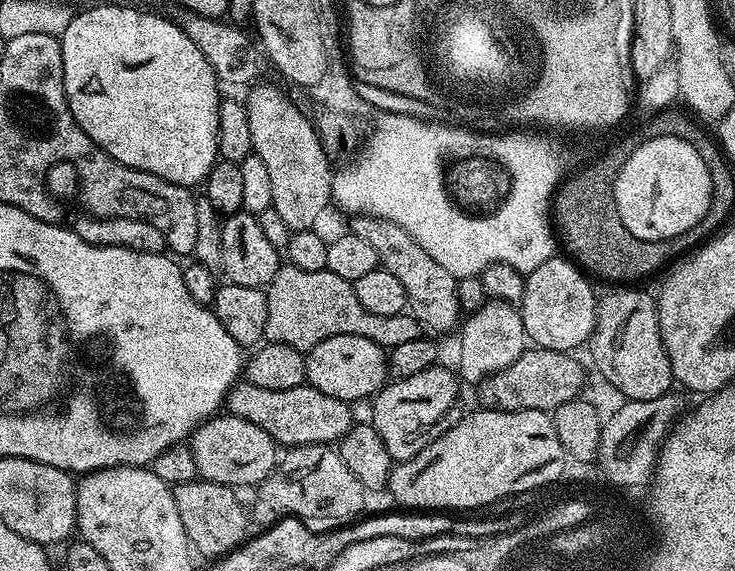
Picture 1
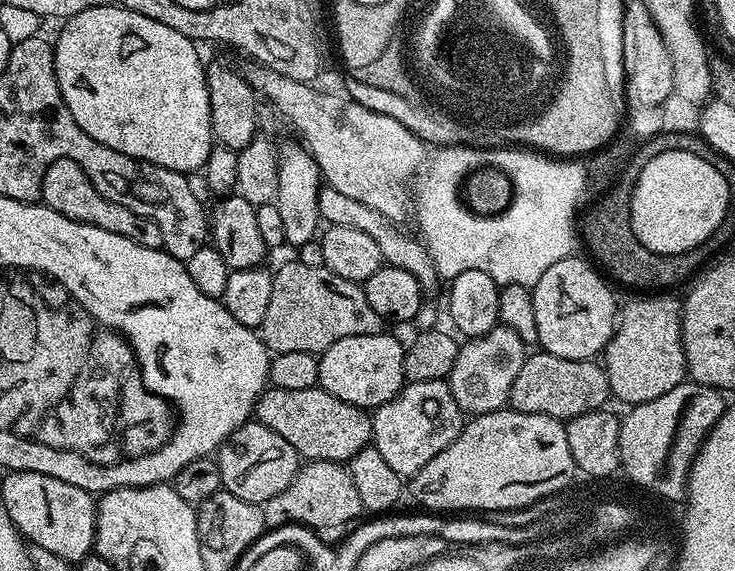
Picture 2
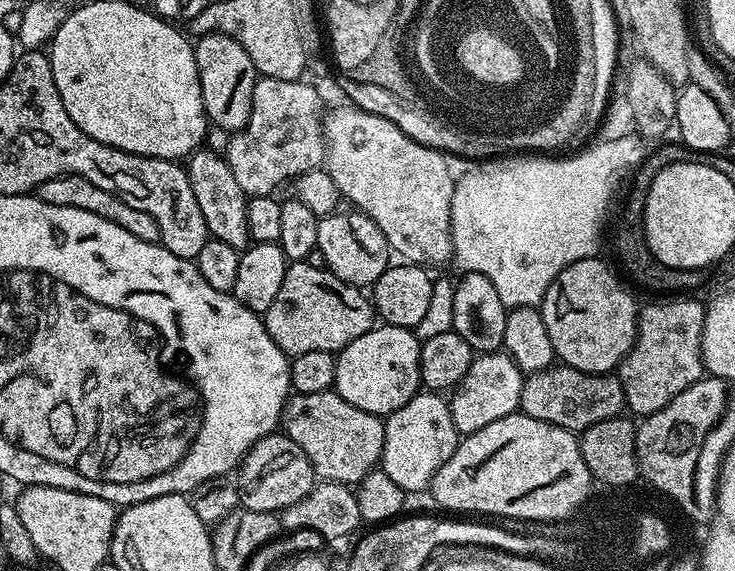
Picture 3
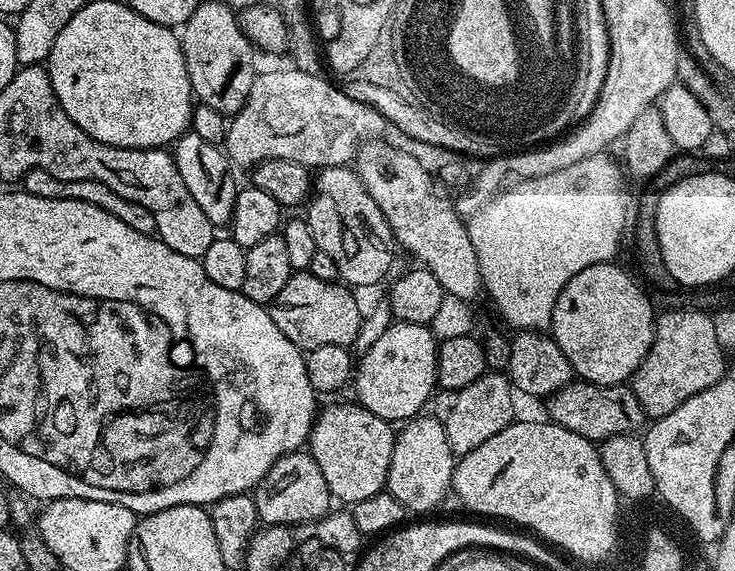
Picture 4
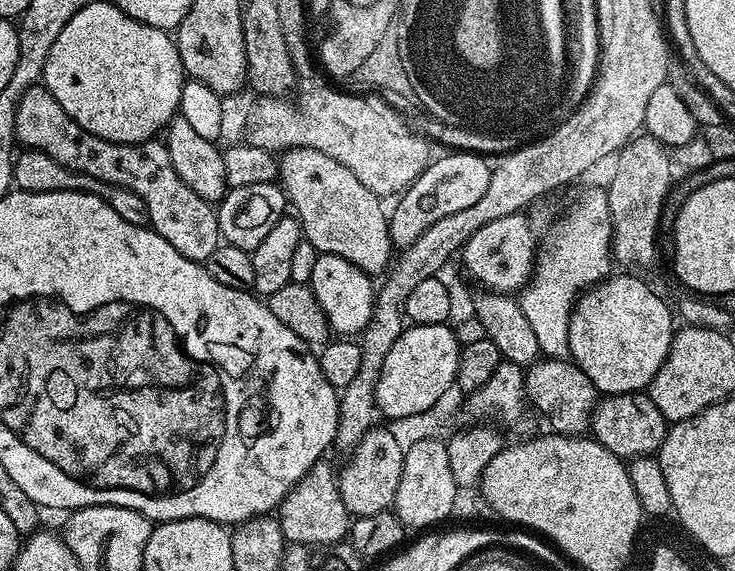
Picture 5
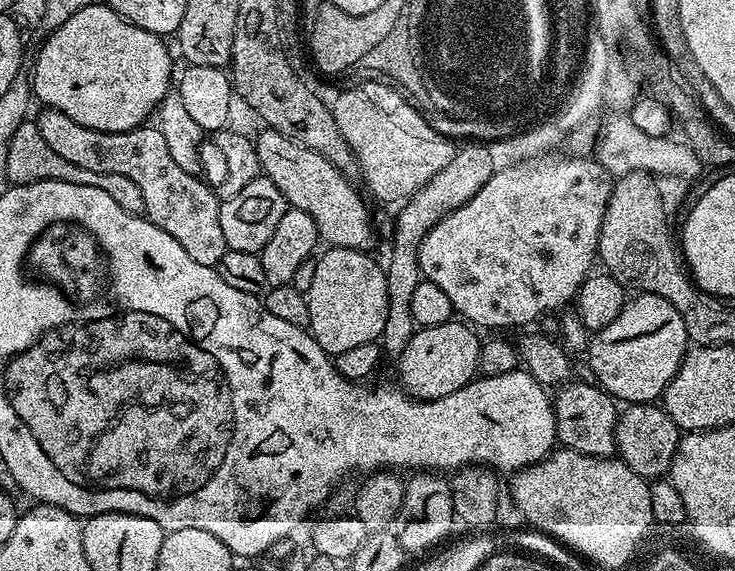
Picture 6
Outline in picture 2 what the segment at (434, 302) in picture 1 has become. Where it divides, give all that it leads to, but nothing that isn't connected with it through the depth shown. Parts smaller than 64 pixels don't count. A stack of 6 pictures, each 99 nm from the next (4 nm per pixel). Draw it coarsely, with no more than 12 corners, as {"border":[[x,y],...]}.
{"border":[[327,186],[318,194],[325,225],[370,234],[381,261],[410,270],[421,288],[438,283],[423,239],[378,210]]}

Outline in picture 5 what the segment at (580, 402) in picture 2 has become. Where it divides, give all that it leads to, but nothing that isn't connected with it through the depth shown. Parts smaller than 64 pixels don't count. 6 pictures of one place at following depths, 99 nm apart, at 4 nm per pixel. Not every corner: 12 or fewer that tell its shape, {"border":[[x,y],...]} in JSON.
{"border":[[644,392],[597,399],[591,439],[621,458],[659,453],[670,424]]}

